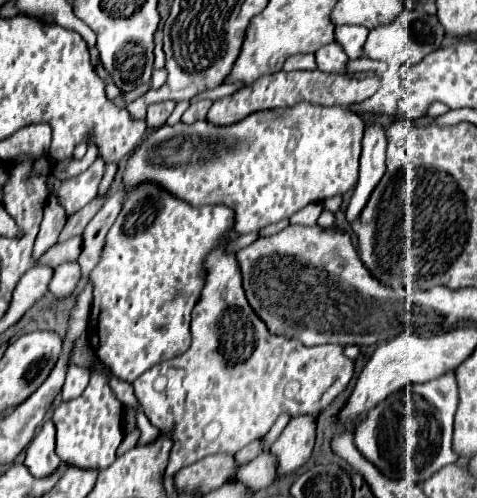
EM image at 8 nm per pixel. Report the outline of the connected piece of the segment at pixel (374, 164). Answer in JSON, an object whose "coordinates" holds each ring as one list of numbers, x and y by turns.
{"coordinates":[[371,122,365,126,363,136,363,154,361,154,361,170,359,170,359,182,355,186,351,204,347,208,347,220,353,222,361,208,365,206,369,194,381,180,385,172,385,150,387,150,387,136,385,128,377,122]]}

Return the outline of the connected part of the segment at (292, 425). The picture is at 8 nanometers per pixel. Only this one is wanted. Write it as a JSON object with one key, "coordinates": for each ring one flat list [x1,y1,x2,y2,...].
{"coordinates":[[291,418,281,436,271,446,277,458,277,478,285,478,299,470,311,456,315,442,315,418]]}

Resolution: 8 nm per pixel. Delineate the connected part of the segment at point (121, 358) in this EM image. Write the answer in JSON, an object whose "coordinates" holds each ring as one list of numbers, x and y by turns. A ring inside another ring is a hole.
{"coordinates":[[143,182,141,186,125,190,123,208,105,236,101,260,89,274,89,282,93,284,93,306,87,340,97,358,105,362,115,376,133,382,151,366,175,358,189,348,191,310,205,286,205,258,223,242,233,226,235,212,227,206,193,208,153,182]]}

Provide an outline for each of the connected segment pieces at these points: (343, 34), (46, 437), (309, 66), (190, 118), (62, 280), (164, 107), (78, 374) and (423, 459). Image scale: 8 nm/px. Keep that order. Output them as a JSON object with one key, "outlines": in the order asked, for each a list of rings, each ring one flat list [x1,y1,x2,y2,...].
{"outlines":[[[343,24,335,28,335,40,343,46,345,54,349,58,359,58,361,56,361,46,365,44,369,30,365,26,353,26,353,24]],[[47,420,27,448,25,466,29,466,35,476,43,478,49,476,59,466,59,462,61,460,55,454,55,424,53,420]],[[293,54,285,60,283,68,287,72,293,72,293,70,313,70,315,68,315,56,313,54]],[[201,100,201,102,197,102,197,104,191,104,187,110,185,110,185,114,183,114,183,122,195,122,195,120,201,120,201,118,205,118,207,116,207,112,209,112,209,108,211,108,211,100]],[[65,262,55,268,55,274,49,284,49,292,55,296,55,300,65,300,71,296,79,282,79,264,77,262]],[[157,102,157,104,149,106,149,110,147,110,149,130,159,130,167,122,167,118,171,116,173,108,175,108,175,102]],[[69,366,67,378,63,384,63,400,73,400,81,396,87,384,89,384,89,370,81,366]],[[449,372,441,380,407,386,377,404,355,430,357,450,385,476,431,478,439,468,453,464,457,454,451,448,453,416,457,410,457,382]]]}

